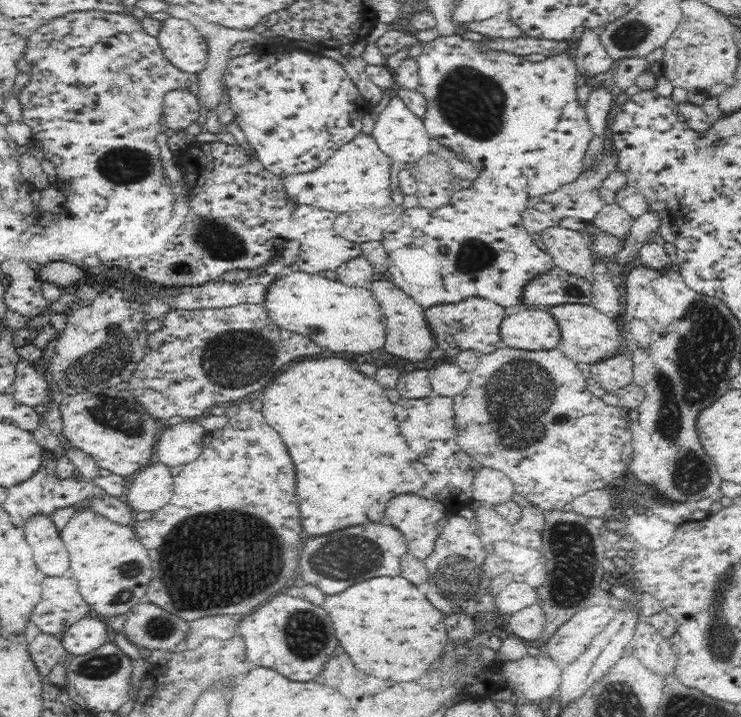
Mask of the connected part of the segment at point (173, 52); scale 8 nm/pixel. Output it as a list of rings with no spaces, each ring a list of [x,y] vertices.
[[[162,14],[161,28],[156,37],[166,59],[178,69],[189,72],[196,78],[206,68],[209,51],[208,39],[205,30],[201,29],[199,24]]]

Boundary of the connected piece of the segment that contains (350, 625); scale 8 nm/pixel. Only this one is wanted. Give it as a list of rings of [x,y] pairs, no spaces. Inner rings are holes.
[[[382,576],[358,582],[336,596],[326,596],[324,610],[334,622],[335,636],[338,636],[342,648],[352,654],[356,668],[366,672],[363,676],[410,682],[420,678],[430,668],[430,662],[446,648],[444,640],[448,638],[442,628],[444,616],[402,576]],[[436,638],[444,640],[438,640],[436,644]]]

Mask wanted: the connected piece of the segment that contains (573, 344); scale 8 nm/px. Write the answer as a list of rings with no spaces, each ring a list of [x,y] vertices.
[[[558,304],[548,309],[560,328],[561,341],[559,349],[574,363],[587,368],[592,364],[598,364],[606,358],[618,356],[622,352],[621,324],[619,319],[608,316],[586,304]]]

